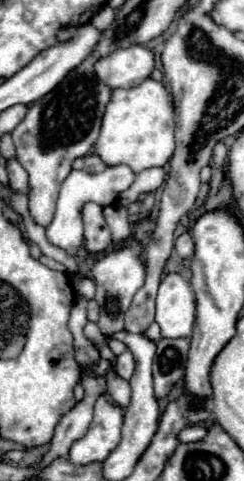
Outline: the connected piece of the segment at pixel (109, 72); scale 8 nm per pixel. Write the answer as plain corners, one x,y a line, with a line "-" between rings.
131,45
117,49
95,61
97,77
111,89
129,89
147,79
155,67
155,57
147,47

